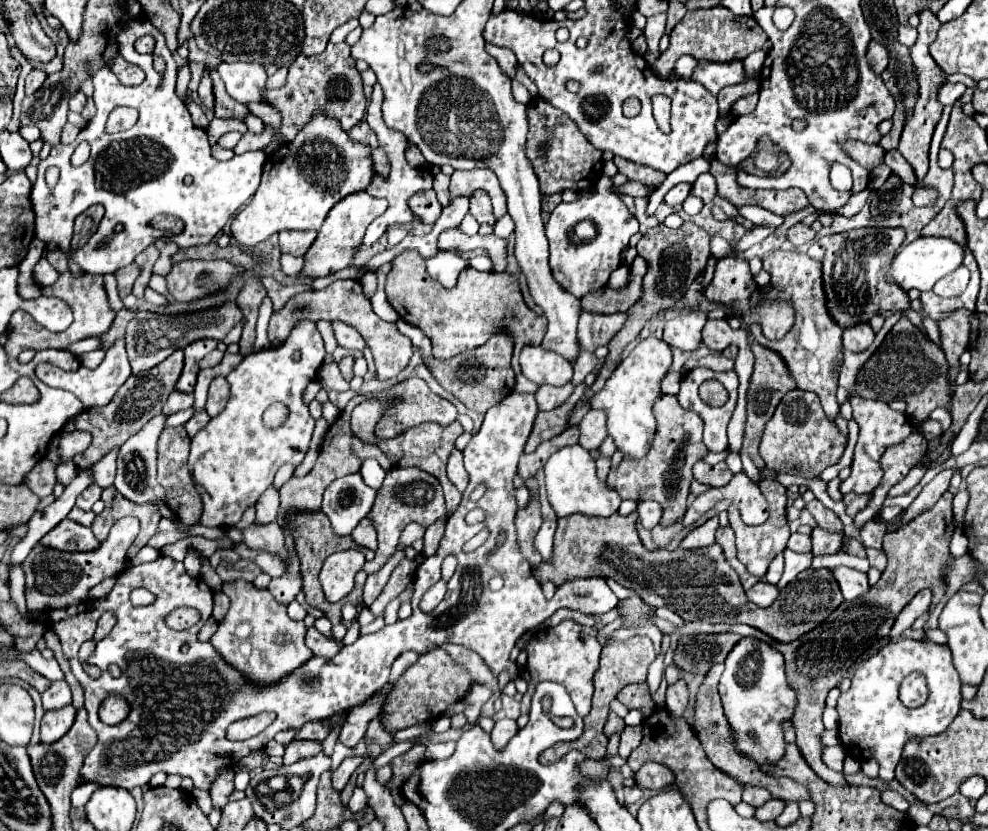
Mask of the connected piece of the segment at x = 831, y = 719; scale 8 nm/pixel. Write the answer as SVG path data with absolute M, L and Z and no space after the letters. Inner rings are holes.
M825 708L822 716L823 724L827 729L837 729L839 715L835 708Z

